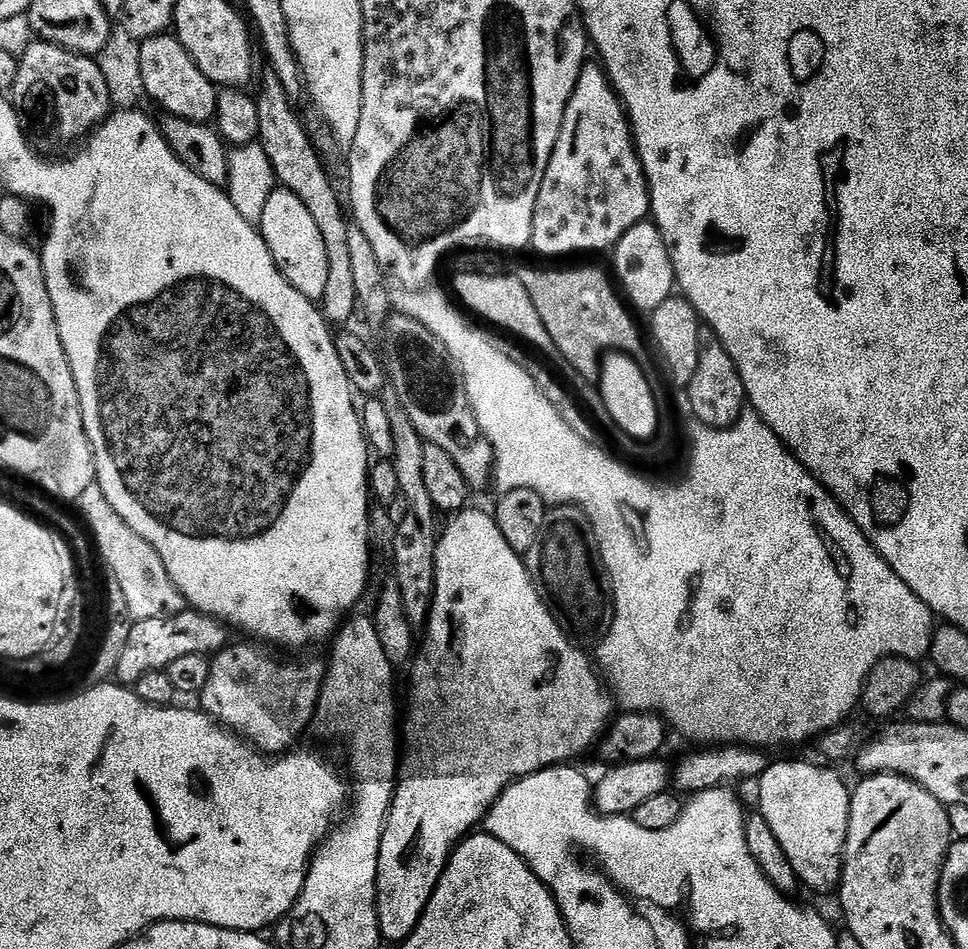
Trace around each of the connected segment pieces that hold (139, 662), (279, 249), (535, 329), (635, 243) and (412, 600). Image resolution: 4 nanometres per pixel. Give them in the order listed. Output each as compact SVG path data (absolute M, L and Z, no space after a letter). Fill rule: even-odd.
M185 610L176 612L172 616L135 621L126 638L126 647L122 649L122 655L118 658L118 666L114 673L115 679L125 686L134 686L138 682L138 678L151 672L163 672L170 666L170 662L175 662L177 658L183 658L186 654L202 654L211 657L229 643L230 637L228 637L227 631L229 632L229 629L223 620L216 620L213 616L195 610Z
M277 187L266 198L266 210L258 225L260 237L266 242L278 270L308 300L323 301L326 294L326 281L330 279L330 265L326 259L326 242L322 242L322 233L314 222L306 206L290 190Z
M460 272L456 276L452 288L456 291L457 297L455 296L455 299L473 317L475 317L474 315L481 316L482 319L489 320L490 323L497 324L498 327L505 328L508 332L513 332L513 334L508 334L511 334L517 341L523 342L525 345L528 343L529 346L527 345L527 347L529 349L537 348L541 352L541 354L539 353L541 357L555 357L557 355L554 340L550 338L550 334L546 334L546 326L543 325L538 310L534 310L534 302L530 298L526 286L522 286L519 275L487 276L484 272Z
M645 222L634 225L616 243L614 255L616 255L615 279L618 281L627 303L637 313L640 311L644 312L644 314L650 314L655 308L662 306L662 302L666 302L674 295L676 271L672 265L672 259L668 253L666 242L662 238L660 229L656 227L655 223Z
M385 387L382 399L386 414L390 414L390 431L394 434L394 454L390 459L394 471L398 473L400 495L404 496L408 503L406 518L402 518L402 522L395 525L396 533L392 536L392 564L396 567L394 581L401 591L402 607L406 618L413 629L420 630L428 623L428 615L432 613L432 603L436 593L438 513L436 507L430 502L430 493L426 491L426 478L422 475L422 458L426 454L424 449L426 442L418 434L414 422L410 422L410 414L406 414L398 394L392 387Z

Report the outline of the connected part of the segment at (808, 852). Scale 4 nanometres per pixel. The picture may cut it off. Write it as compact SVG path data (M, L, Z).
M777 759L760 775L758 812L766 818L770 830L774 830L774 838L778 838L778 846L782 846L790 866L794 866L794 874L801 885L812 892L835 893L840 886L840 871L844 868L844 843L848 837L852 794L849 785L844 785L839 774L832 769L835 767L820 764L807 764L804 760Z

